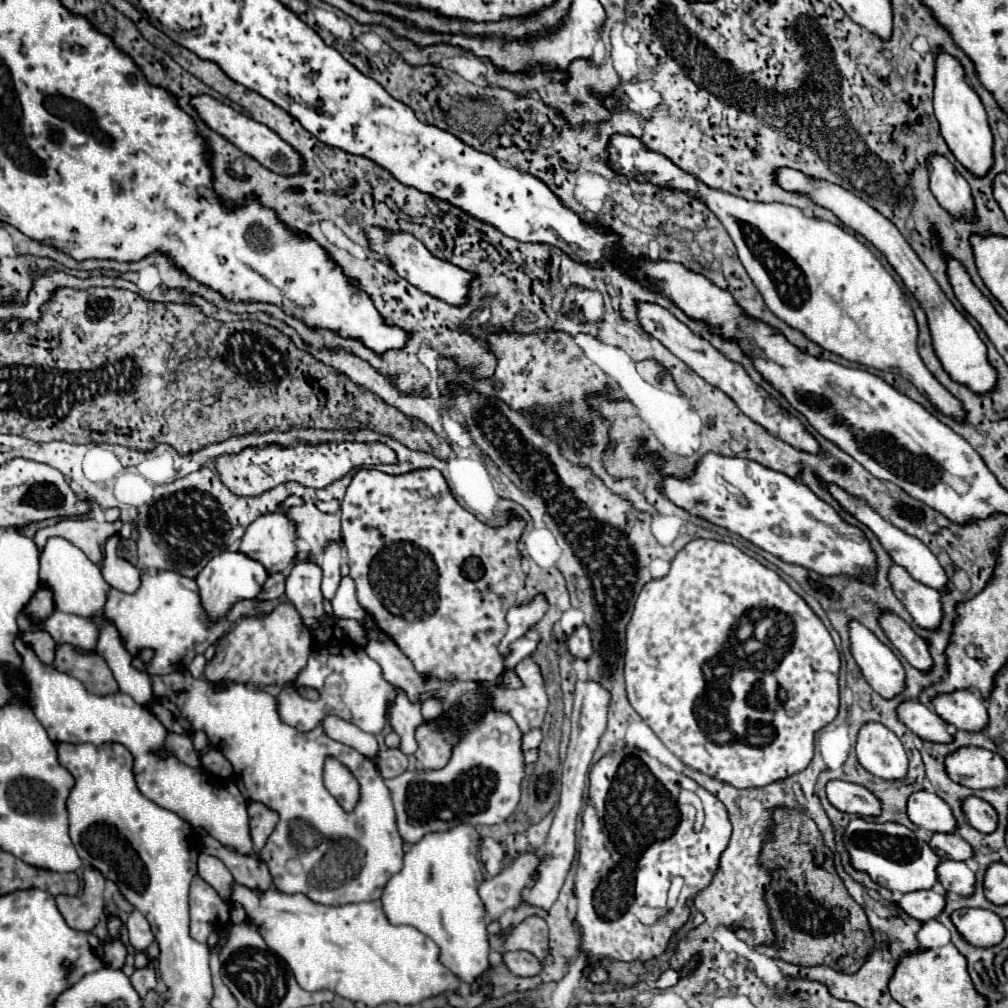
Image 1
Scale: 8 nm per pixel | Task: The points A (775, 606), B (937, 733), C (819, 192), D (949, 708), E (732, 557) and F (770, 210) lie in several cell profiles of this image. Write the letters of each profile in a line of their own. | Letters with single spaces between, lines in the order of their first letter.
A E
B
C
D
F

